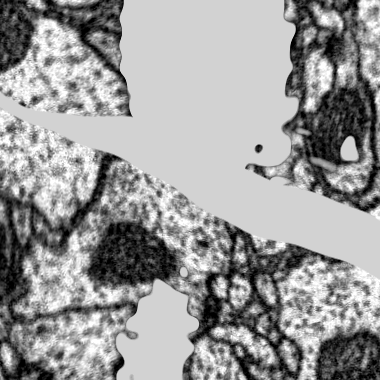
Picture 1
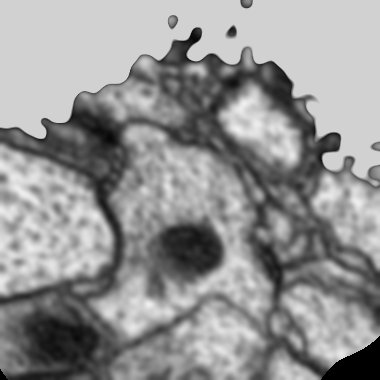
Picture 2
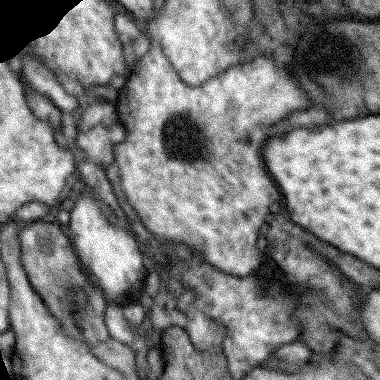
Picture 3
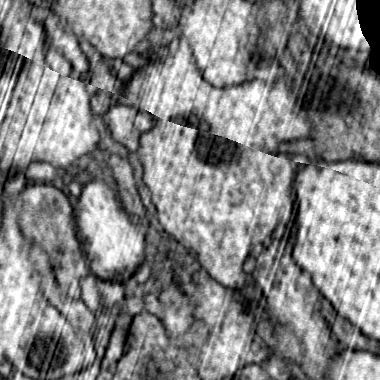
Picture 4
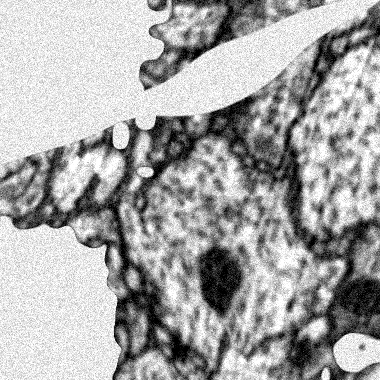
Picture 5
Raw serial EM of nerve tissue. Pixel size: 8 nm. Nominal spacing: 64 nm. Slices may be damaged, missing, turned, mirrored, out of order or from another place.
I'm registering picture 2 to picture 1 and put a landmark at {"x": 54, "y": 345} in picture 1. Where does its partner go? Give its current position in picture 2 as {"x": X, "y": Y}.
{"x": 155, "y": 366}

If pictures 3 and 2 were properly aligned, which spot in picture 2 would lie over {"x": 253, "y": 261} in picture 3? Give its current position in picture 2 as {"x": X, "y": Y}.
{"x": 122, "y": 134}

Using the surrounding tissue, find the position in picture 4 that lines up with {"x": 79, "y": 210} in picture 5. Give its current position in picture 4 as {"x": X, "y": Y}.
{"x": 105, "y": 185}

